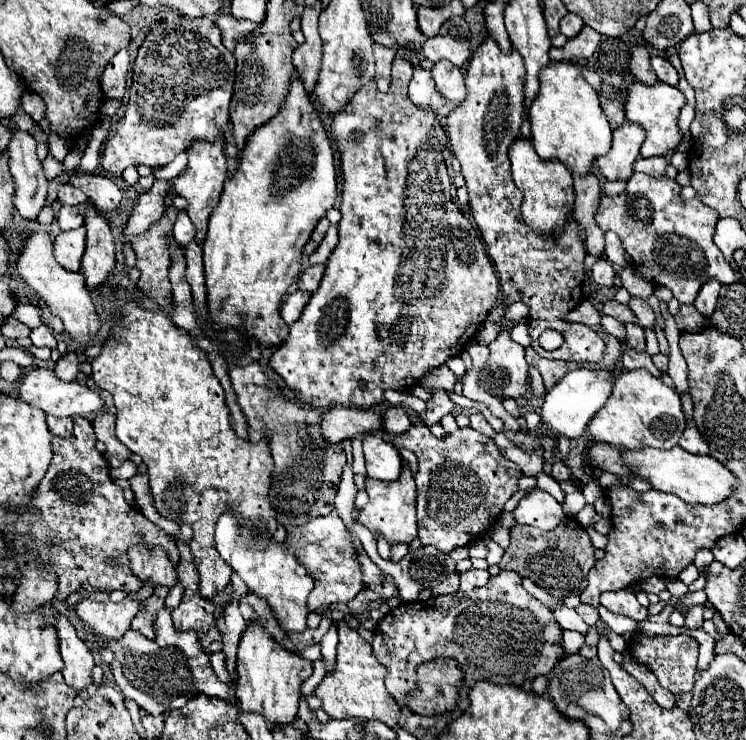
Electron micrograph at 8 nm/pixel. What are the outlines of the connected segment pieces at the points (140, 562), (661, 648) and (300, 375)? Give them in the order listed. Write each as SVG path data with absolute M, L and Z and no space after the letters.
M143 546L131 548L129 566L131 566L133 574L139 576L139 580L143 584L151 582L153 588L165 586L171 590L177 584L175 568L169 562L163 548L153 548L153 550L145 550Z
M635 634L635 638L629 644L633 656L651 668L655 676L659 678L659 684L673 694L681 692L691 692L693 682L695 682L695 672L697 672L697 650L699 644L693 636L687 634L677 634L677 636L645 636L645 634Z
M397 58L393 62L393 80L391 80L389 92L385 92L385 94L377 92L375 82L365 84L353 96L353 100L341 112L335 114L333 124L329 128L329 134L335 140L337 152L341 156L341 174L343 174L343 190L341 190L341 206L339 206L343 218L339 222L339 244L335 246L329 262L327 262L325 276L321 280L319 290L311 296L301 318L289 326L287 340L273 352L273 356L269 360L269 366L285 380L287 388L295 392L295 398L303 404L313 406L313 408L333 408L333 406L371 408L375 404L385 402L383 392L387 388L393 388L393 390L413 388L427 372L443 366L449 358L459 356L461 350L465 350L473 342L479 326L485 322L489 310L497 304L497 298L499 298L499 280L493 272L493 266L491 266L487 254L485 254L481 238L479 238L477 230L473 228L473 224L469 224L471 222L469 216L459 212L459 208L455 206L455 202L451 200L451 194L449 194L451 182L449 182L443 152L441 152L441 148L447 146L445 130L441 128L441 124L437 122L435 116L427 116L425 112L419 112L419 108L415 108L415 104L411 104L409 94L407 94L411 76L413 76L411 62L405 58Z

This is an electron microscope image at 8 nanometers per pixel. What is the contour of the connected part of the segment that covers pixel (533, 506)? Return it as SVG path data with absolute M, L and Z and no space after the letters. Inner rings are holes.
M535 490L529 496L523 496L513 510L517 524L529 524L541 530L553 530L565 518L561 504L545 490Z

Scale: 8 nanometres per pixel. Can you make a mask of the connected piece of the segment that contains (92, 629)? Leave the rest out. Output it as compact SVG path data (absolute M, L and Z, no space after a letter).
M85 598L75 606L75 612L83 622L85 632L99 636L103 642L119 640L127 632L137 610L139 610L137 600L123 600L119 604L115 602L99 604Z

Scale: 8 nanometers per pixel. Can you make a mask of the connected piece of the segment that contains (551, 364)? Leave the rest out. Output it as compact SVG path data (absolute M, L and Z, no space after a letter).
M531 346L525 349L525 357L531 366L534 366L543 374L543 380L545 380L545 388L551 390L559 380L561 376L567 374L567 370L575 370L579 366L585 366L585 364L569 364L569 362L563 362L563 360L545 360L545 358L539 356Z

